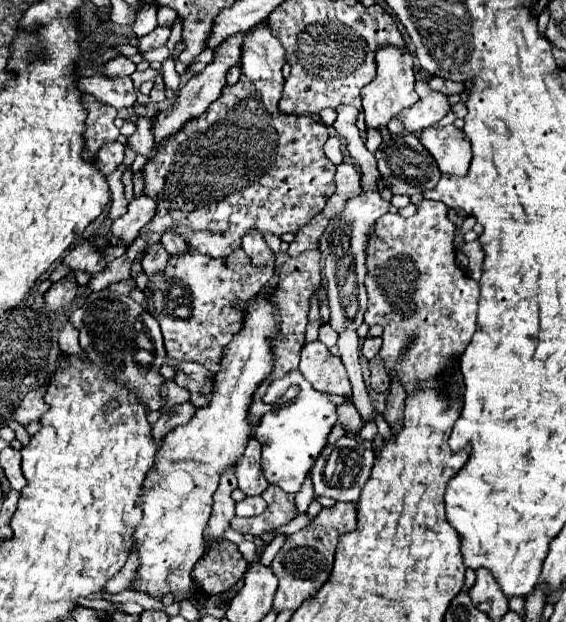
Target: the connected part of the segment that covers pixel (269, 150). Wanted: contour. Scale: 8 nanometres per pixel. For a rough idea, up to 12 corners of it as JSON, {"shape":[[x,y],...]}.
{"shape":[[259,24],[243,78],[145,164],[155,218],[211,258],[325,208],[329,132],[279,110],[285,50]]}

